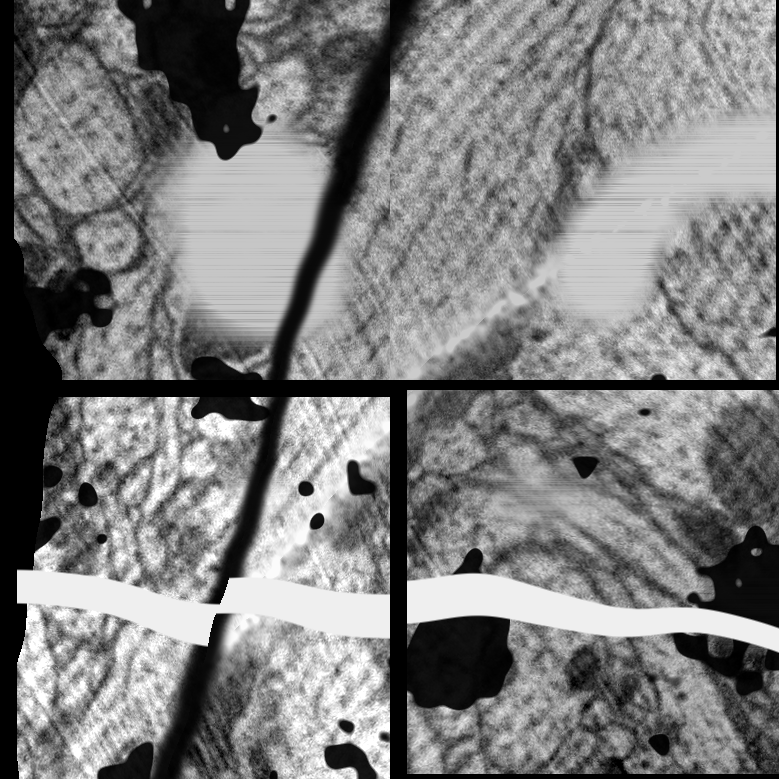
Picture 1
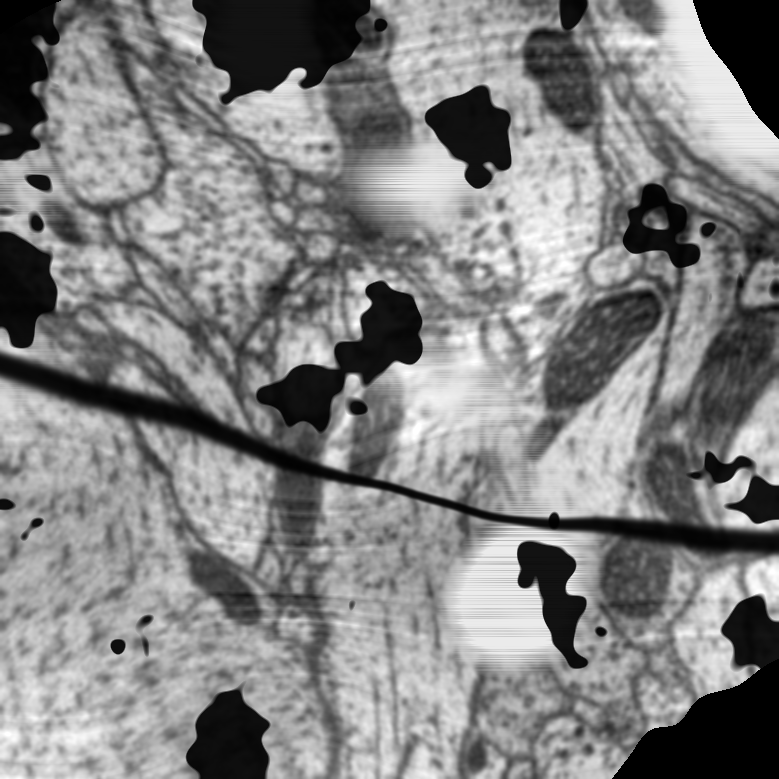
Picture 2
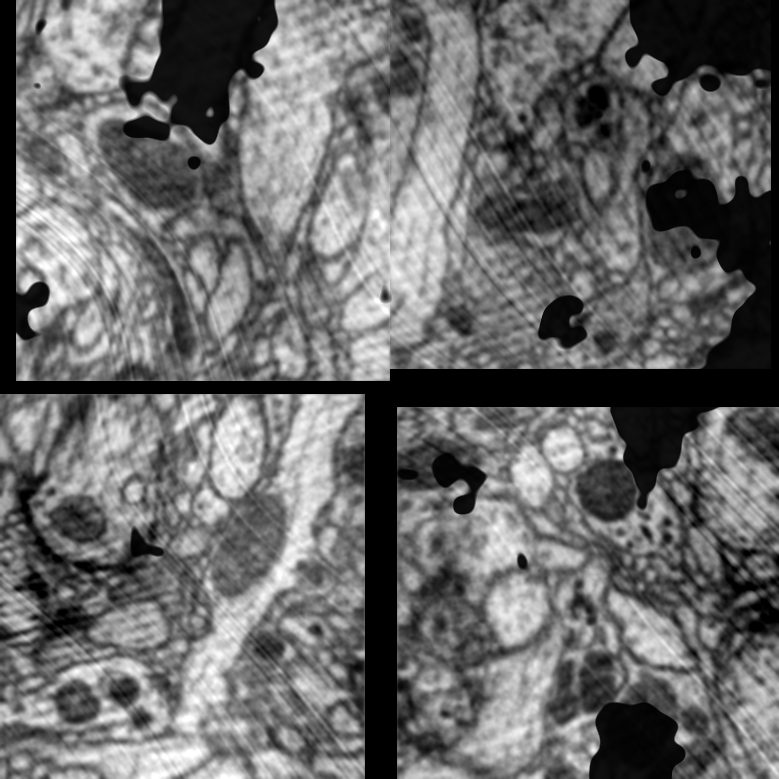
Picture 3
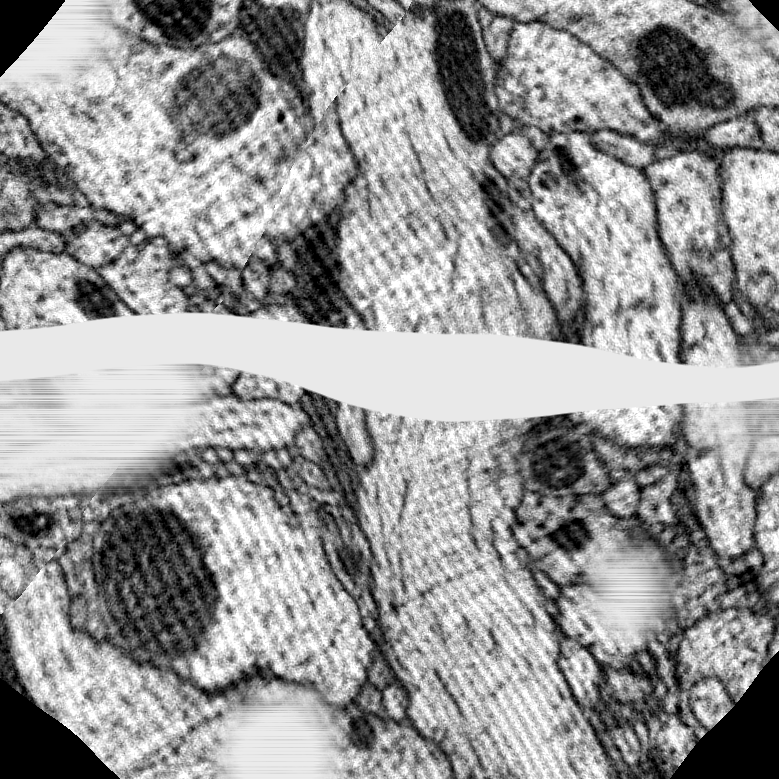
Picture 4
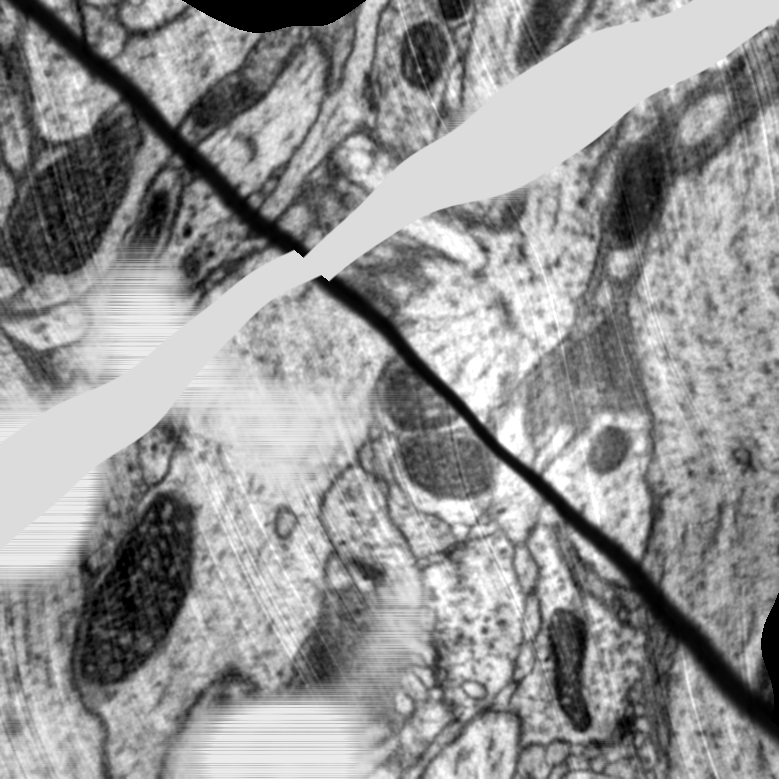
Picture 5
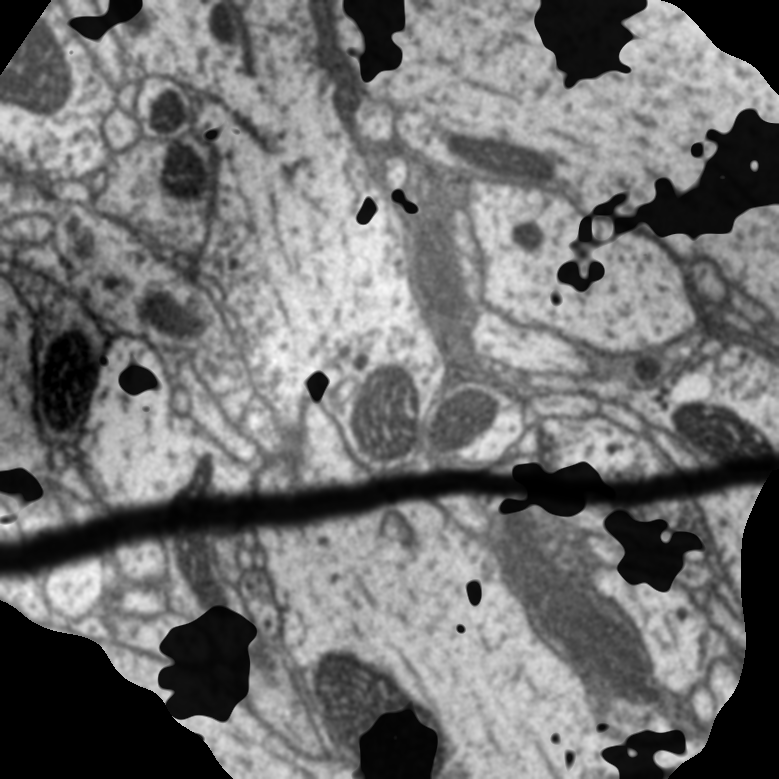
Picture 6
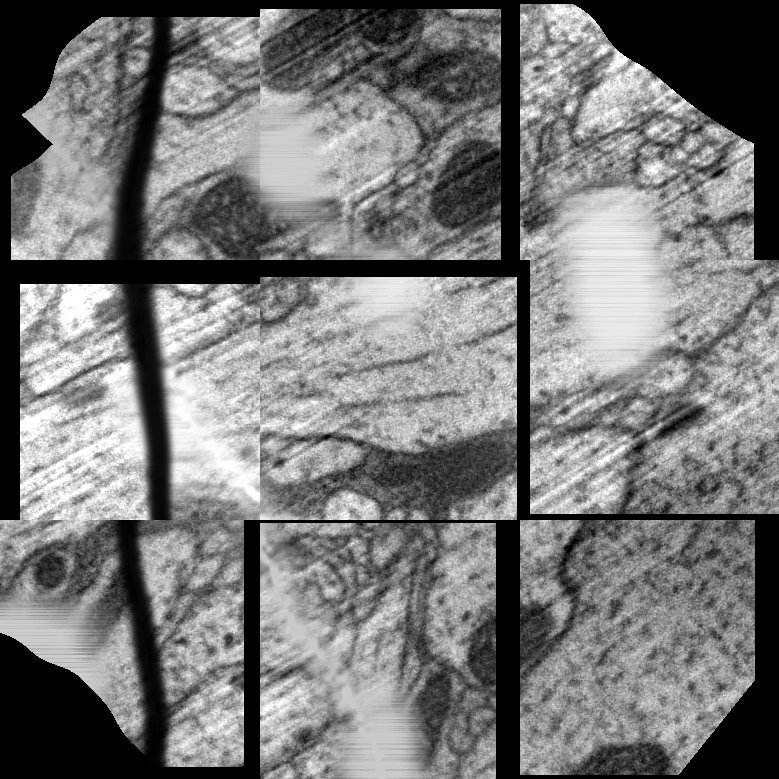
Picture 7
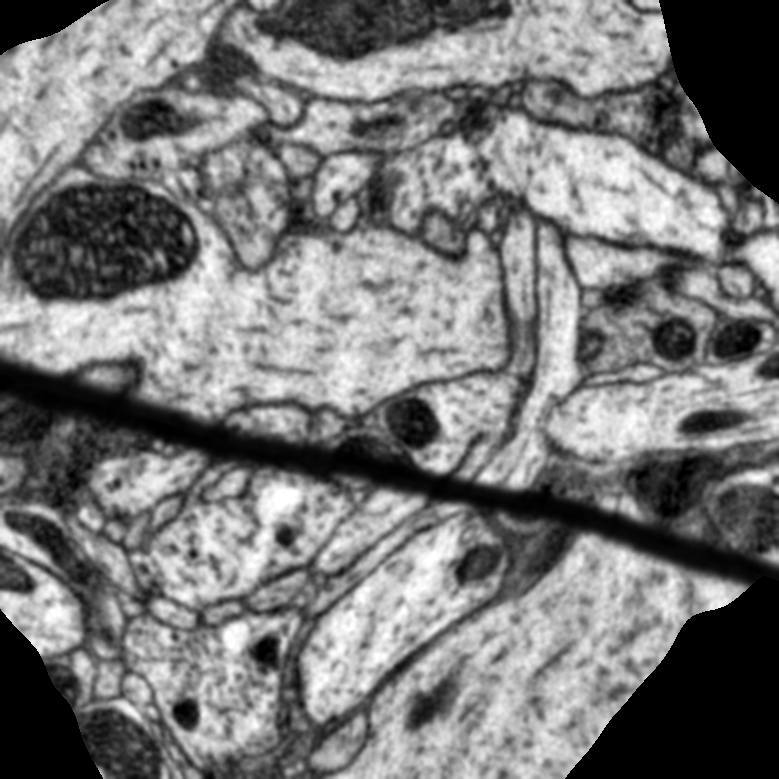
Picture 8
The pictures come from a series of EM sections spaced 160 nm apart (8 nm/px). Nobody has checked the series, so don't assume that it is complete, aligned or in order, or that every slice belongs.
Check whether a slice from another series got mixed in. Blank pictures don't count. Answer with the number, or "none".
3

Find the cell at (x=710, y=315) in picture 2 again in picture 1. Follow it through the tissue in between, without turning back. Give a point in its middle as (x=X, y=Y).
(x=119, y=426)

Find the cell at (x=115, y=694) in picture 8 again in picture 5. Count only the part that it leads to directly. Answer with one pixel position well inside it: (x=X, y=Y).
(x=534, y=760)

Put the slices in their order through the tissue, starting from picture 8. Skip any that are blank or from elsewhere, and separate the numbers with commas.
8, 5, 6, 2, 7, 1, 4

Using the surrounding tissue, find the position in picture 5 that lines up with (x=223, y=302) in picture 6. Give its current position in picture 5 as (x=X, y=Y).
(x=368, y=164)

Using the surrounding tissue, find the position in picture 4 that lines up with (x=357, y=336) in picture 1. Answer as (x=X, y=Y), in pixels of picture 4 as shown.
(x=445, y=328)

